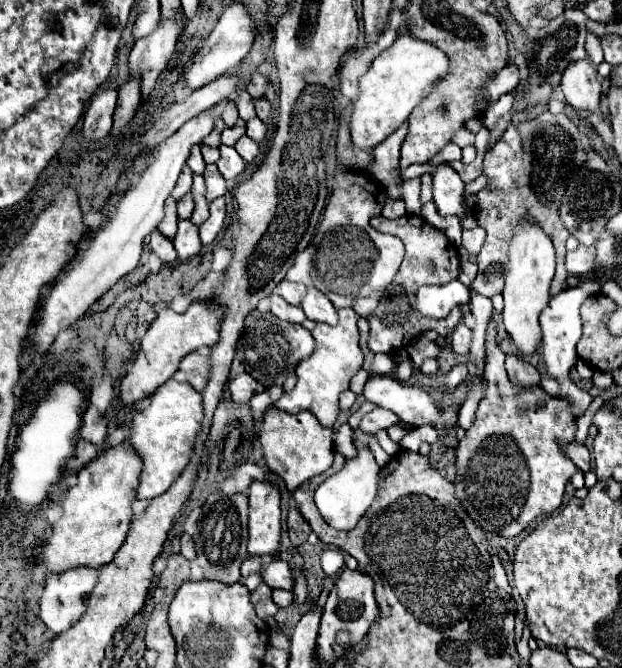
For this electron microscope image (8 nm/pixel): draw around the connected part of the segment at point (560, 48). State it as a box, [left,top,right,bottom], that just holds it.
[486,9,586,151]

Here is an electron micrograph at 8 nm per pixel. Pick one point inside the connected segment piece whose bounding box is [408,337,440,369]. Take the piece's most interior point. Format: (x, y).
(421, 348)

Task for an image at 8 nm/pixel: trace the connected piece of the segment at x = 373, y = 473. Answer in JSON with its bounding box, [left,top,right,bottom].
[314,447,378,531]

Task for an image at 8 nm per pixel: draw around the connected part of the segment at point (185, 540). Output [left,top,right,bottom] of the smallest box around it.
[180,533,196,559]

